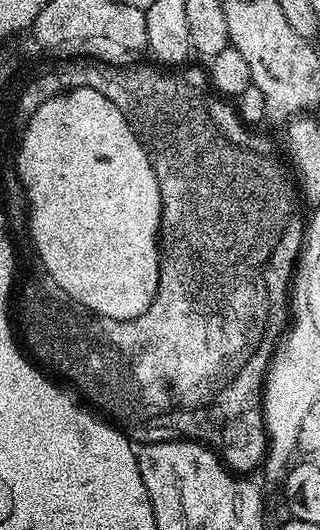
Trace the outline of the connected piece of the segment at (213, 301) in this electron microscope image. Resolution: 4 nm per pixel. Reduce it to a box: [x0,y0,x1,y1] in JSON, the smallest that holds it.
[16,61,304,473]

